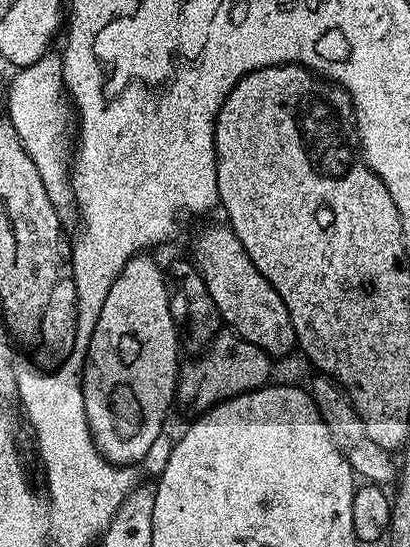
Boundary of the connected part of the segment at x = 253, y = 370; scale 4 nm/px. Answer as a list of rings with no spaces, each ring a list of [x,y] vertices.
[[[233,332],[219,333],[218,337],[205,347],[203,354],[206,355],[196,359],[191,366],[183,365],[178,379],[177,401],[186,406],[195,406],[195,411],[205,412],[219,402],[227,402],[230,398],[267,385],[271,355],[265,354],[260,348],[256,348],[256,344],[239,338]]]

